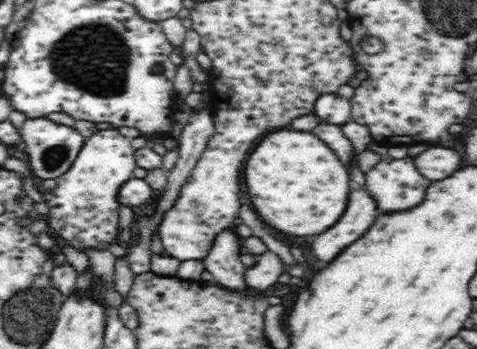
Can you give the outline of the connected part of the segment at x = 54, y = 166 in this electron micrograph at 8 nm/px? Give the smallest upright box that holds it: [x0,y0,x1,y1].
[19,118,87,180]

